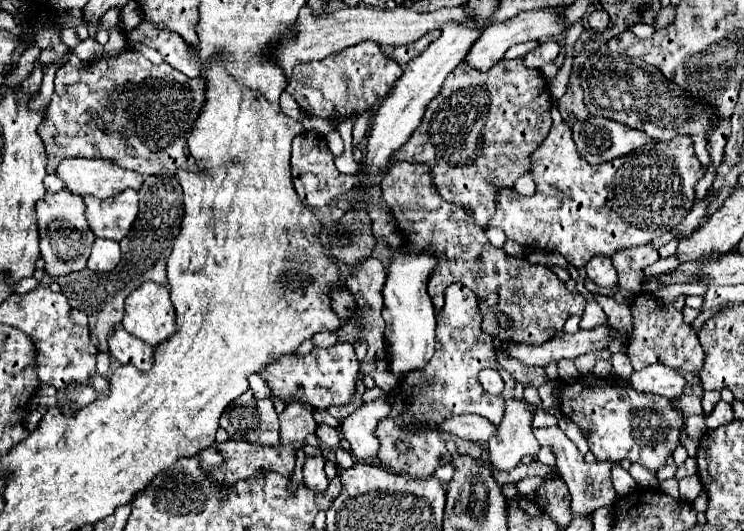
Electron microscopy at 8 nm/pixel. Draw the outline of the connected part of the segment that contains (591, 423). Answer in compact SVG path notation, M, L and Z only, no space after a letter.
M590 373L574 383L560 383L558 399L562 413L582 429L598 461L628 459L632 465L640 463L650 473L656 473L680 443L678 429L684 425L684 417L670 407L666 397L636 393L632 387L620 387Z

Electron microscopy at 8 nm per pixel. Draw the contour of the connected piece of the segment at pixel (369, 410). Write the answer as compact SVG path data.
M382 395L376 401L364 403L360 409L356 409L352 415L348 415L342 421L342 433L344 439L352 445L352 453L358 459L372 459L378 453L378 437L376 437L376 425L378 421L388 415L390 411L388 397Z

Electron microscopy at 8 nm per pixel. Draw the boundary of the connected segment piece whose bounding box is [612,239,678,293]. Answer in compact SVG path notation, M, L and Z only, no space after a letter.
M673 239L670 243L660 247L658 250L652 249L650 245L642 245L633 247L630 249L620 249L612 255L612 263L614 263L614 269L618 271L618 285L630 293L636 293L640 289L640 283L642 283L642 269L656 263L659 259L666 259L668 257L676 255L678 240Z

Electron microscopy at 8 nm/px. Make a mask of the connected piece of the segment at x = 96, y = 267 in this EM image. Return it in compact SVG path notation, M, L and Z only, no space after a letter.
M96 239L88 259L88 269L92 271L112 271L120 263L120 245L116 241Z

